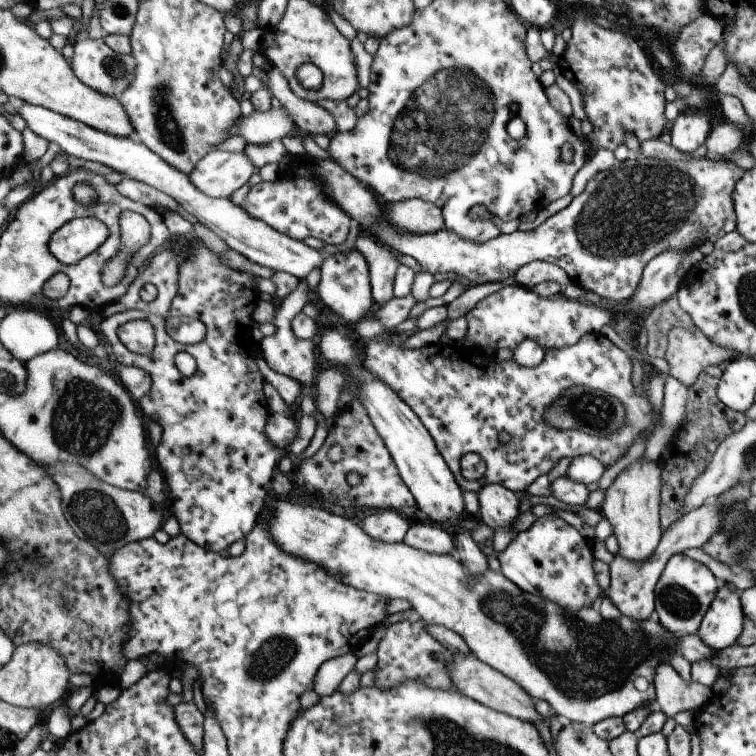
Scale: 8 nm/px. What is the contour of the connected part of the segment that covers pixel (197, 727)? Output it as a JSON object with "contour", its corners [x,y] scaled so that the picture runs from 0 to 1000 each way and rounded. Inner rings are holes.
{"contour":[[[237,930],[230,935],[234,958],[239,962],[245,976],[253,981],[258,992],[270,997],[270,958],[272,947],[266,944],[266,939],[257,930]]]}

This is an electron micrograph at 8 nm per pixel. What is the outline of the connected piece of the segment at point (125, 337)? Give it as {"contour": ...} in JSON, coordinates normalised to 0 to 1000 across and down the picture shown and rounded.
{"contour":[[[171,425],[156,434],[156,446],[181,470],[198,470],[206,459],[206,437],[200,425]]]}

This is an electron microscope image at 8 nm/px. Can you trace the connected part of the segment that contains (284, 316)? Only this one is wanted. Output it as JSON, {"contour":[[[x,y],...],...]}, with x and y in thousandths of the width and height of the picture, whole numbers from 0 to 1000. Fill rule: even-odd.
{"contour":[[[406,366],[396,368],[393,376],[393,381],[378,392],[368,407],[365,422],[361,426],[365,429],[366,442],[351,446],[343,458],[347,460],[348,474],[361,489],[369,495],[385,497],[403,512],[415,513],[419,478],[423,476],[419,450],[396,447],[386,433],[388,423],[401,413],[403,402],[410,399],[409,389],[414,386],[414,382],[410,380]]]}

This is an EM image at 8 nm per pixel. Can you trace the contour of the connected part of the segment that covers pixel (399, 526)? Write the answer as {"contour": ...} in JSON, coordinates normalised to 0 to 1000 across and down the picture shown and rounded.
{"contour":[[[509,673],[507,677],[489,681],[475,692],[491,712],[508,718],[532,718],[545,694],[538,683],[520,673]]]}

